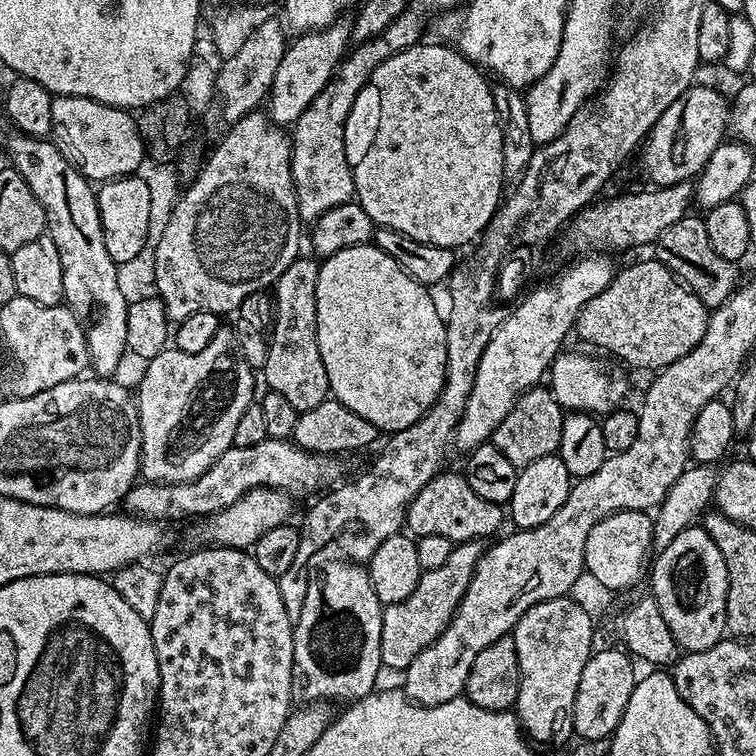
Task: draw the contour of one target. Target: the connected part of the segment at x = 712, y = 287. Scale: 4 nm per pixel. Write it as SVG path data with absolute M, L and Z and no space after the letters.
M695 214L683 216L678 222L674 222L674 226L670 226L670 230L660 235L654 245L656 251L654 256L711 310L717 308L719 304L726 303L735 290L738 283L737 265L714 251L714 246L710 246L710 238L706 235L704 216L696 215L698 216Z

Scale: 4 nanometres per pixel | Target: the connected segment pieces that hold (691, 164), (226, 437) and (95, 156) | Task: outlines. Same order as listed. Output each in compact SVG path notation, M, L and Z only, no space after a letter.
M701 82L693 83L654 122L639 149L640 168L648 175L648 184L669 188L683 180L699 176L710 154L725 143L728 132L729 101L716 88L707 88Z
M222 326L198 354L165 347L147 361L140 392L135 393L140 419L140 476L148 482L190 482L232 447L242 410L253 403L254 370L242 358L235 327Z
M53 95L50 118L59 147L89 182L116 180L141 171L146 149L137 117L131 111L81 96Z

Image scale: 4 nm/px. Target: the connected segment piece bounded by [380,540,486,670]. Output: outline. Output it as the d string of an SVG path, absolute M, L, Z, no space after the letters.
M461 540L451 550L442 566L434 566L434 570L423 570L418 578L418 586L414 586L414 594L410 598L402 598L397 604L385 604L382 614L382 646L380 647L380 662L385 669L400 668L406 670L410 662L422 650L426 650L446 630L446 626L456 617L458 606L466 594L472 581L474 570L486 551L485 545L478 540Z

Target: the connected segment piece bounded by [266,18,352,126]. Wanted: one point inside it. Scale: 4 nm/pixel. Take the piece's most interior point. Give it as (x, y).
(311, 60)

